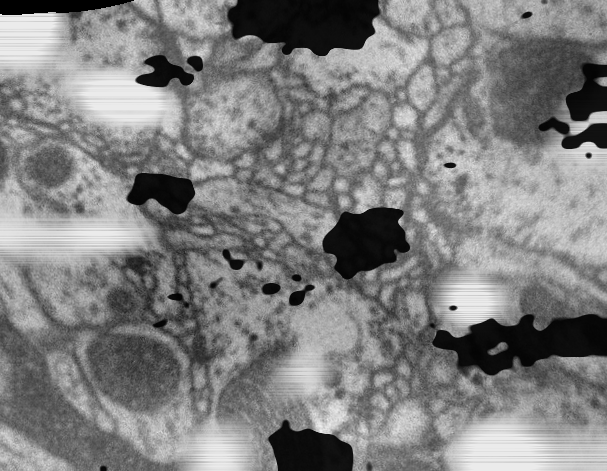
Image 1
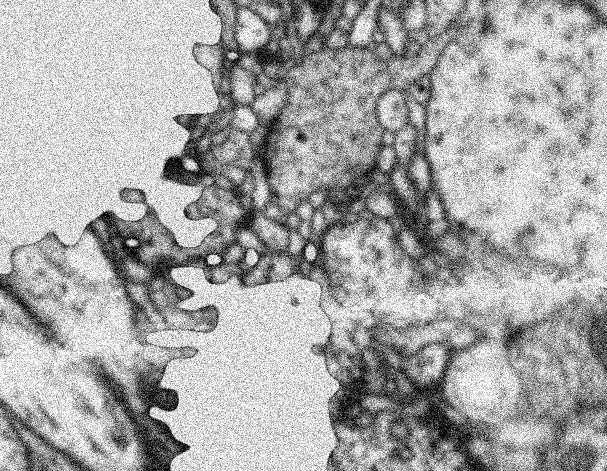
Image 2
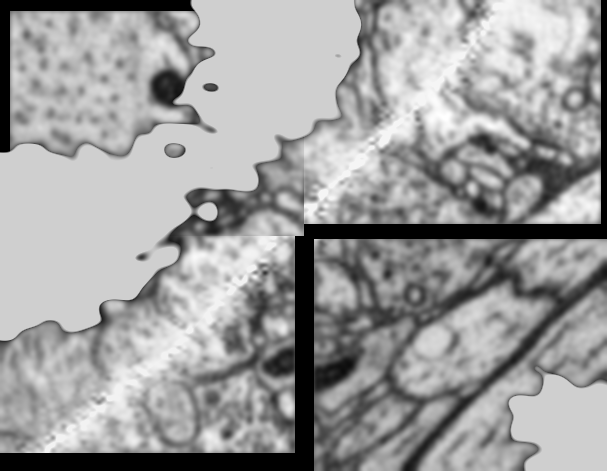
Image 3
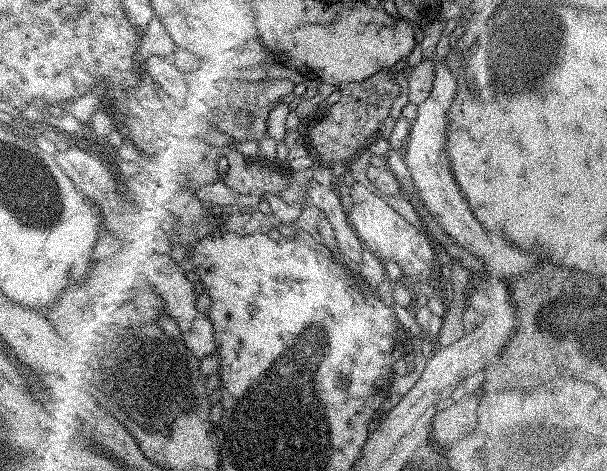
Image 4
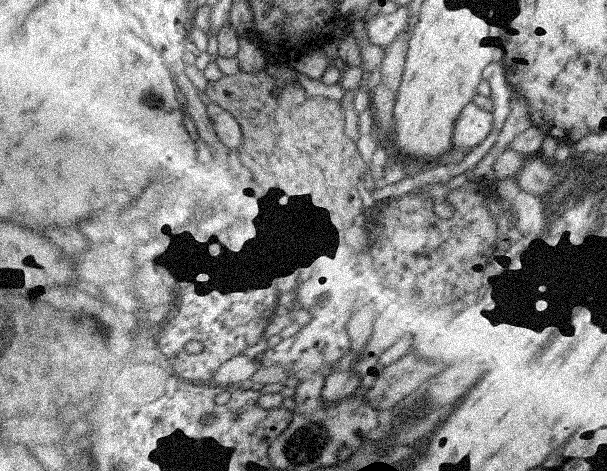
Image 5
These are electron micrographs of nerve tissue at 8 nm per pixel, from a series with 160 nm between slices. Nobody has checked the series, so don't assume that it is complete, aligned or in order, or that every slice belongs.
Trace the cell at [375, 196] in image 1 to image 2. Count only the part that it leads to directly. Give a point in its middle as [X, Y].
[385, 289]

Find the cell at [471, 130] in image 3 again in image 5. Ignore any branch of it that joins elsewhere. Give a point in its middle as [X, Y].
[472, 124]

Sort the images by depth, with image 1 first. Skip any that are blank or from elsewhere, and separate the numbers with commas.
1, 4, 2, 5, 3

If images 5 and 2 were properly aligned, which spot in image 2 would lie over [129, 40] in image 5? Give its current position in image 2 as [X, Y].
[472, 20]

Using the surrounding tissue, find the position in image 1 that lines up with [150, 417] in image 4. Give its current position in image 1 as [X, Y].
[150, 414]

